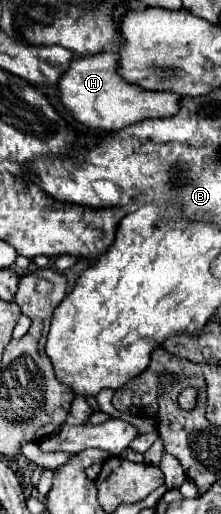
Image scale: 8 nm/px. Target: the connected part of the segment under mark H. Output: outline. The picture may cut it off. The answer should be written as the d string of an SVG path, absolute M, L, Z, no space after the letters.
M103 51L89 57L75 57L69 65L69 69L59 79L59 93L63 107L85 127L91 129L103 129L103 131L117 131L121 127L139 123L143 119L153 117L169 117L171 113L177 113L179 95L175 93L155 93L147 91L143 87L131 85L123 81L115 69L117 69L119 55L113 51Z

